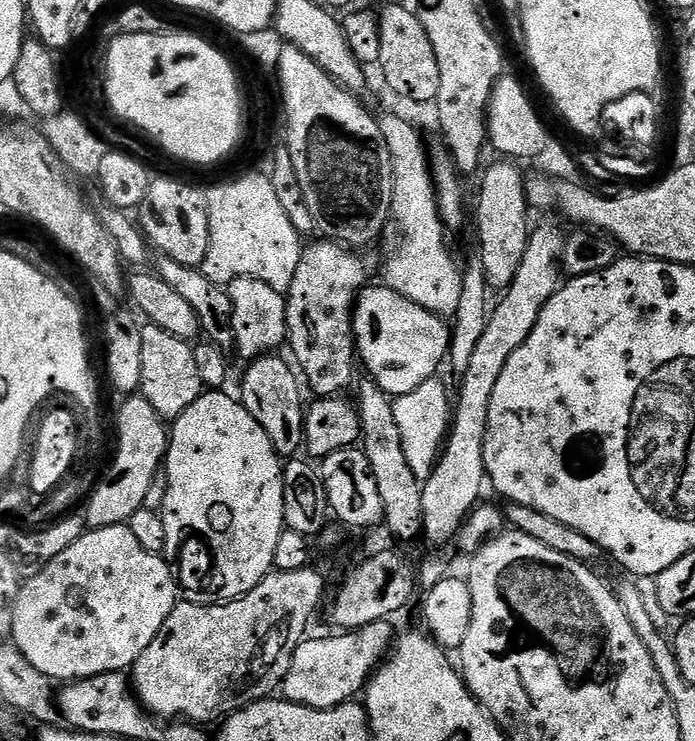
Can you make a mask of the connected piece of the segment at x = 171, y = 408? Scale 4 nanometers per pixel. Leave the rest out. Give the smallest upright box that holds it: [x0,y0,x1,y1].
[139,323,206,422]

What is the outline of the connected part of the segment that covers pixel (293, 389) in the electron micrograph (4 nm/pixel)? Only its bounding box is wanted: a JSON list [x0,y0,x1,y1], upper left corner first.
[240,354,306,460]

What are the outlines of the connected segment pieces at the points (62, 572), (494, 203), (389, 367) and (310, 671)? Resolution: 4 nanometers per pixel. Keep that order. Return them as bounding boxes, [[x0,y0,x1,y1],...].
[[11,524,178,682],[474,162,530,290],[350,286,450,398],[283,620,394,708]]

